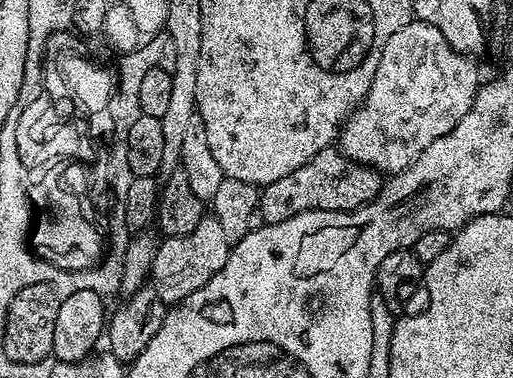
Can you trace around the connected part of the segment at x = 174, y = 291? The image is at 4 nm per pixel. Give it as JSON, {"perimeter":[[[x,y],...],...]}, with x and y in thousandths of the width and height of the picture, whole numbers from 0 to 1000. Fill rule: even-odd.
{"perimeter":[[[402,574],[372,606],[372,616],[357,616],[357,627],[322,627],[306,646],[306,667],[298,683],[294,757],[302,775],[326,807],[353,802],[380,765],[404,754],[435,701],[442,701],[442,680],[450,661],[450,635],[427,585],[417,574]]]}

